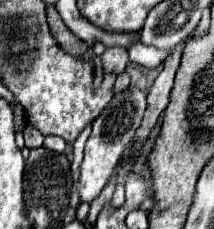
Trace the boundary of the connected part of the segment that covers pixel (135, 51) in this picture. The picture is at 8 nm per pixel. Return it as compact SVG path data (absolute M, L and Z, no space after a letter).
M136 42L136 44L130 48L130 60L132 60L134 64L146 66L146 68L156 68L156 66L164 64L170 54L172 54L172 50L160 52L158 48L146 46L146 44L142 44L142 42Z

